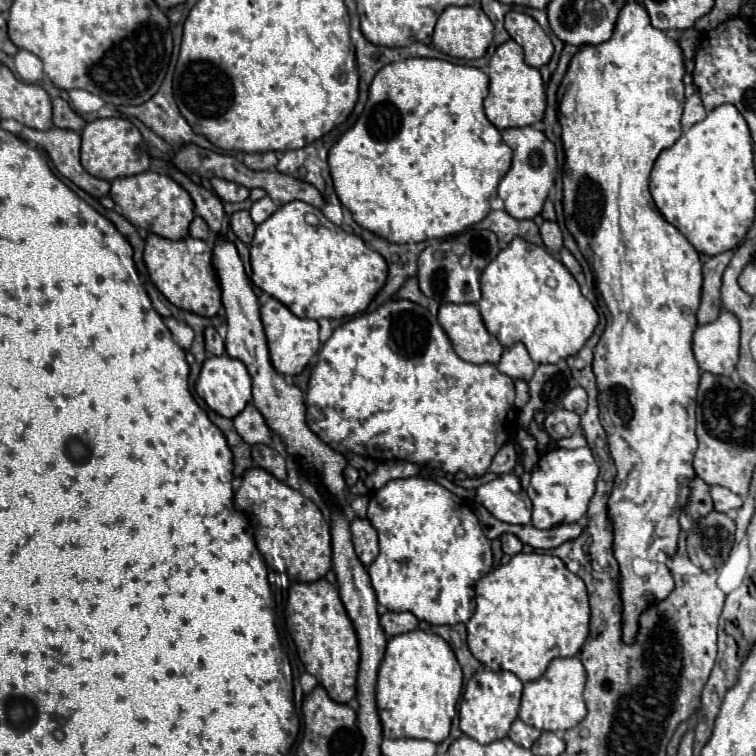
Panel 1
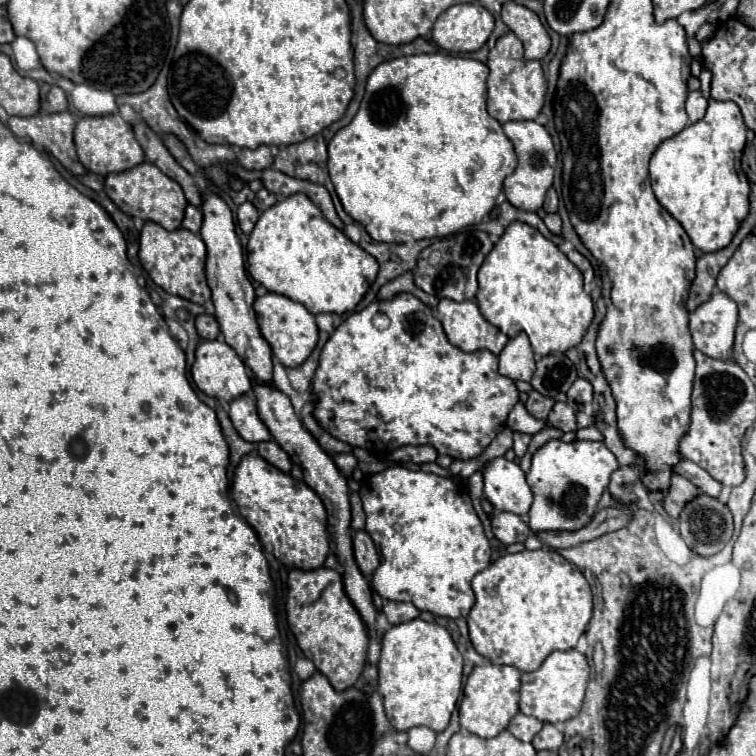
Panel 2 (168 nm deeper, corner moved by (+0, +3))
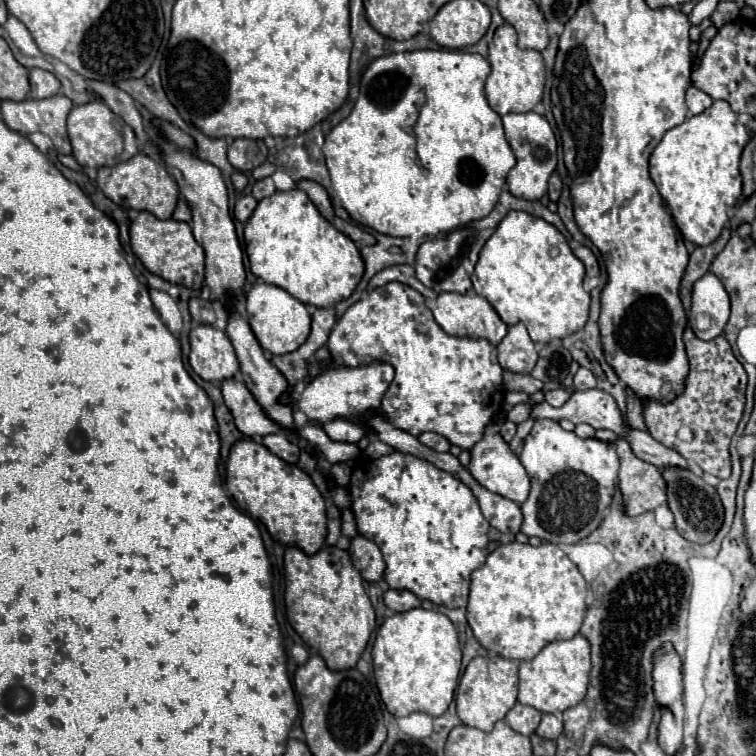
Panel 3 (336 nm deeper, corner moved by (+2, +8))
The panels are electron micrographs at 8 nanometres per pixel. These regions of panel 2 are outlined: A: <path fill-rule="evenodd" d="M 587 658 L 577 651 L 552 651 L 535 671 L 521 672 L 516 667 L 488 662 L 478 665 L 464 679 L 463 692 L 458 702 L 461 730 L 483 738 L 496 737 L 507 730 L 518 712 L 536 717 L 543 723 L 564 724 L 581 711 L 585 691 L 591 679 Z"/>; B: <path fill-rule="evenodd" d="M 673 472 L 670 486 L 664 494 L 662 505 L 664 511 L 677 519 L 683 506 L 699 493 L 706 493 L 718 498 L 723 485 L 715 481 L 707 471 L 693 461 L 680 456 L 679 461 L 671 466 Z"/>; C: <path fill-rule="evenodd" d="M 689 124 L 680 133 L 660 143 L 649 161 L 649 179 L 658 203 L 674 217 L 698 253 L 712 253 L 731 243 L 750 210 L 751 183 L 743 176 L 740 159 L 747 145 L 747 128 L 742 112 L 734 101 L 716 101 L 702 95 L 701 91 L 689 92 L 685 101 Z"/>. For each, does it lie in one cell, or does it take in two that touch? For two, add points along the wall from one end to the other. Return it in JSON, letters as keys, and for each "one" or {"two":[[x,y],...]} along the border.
{"A":{"two":[[521,672],[518,692],[519,711]]},"B":{"two":[[673,474],[677,473],[683,476],[701,492]]},"C":{"two":[[709,103],[703,116],[689,124]]}}

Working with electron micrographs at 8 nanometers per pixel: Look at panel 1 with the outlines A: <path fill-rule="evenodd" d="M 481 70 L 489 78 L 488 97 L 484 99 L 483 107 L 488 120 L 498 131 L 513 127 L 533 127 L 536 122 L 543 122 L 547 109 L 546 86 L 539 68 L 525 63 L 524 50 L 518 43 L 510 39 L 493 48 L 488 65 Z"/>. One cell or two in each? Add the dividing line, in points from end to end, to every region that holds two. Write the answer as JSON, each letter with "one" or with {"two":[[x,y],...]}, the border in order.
{"A":"one"}

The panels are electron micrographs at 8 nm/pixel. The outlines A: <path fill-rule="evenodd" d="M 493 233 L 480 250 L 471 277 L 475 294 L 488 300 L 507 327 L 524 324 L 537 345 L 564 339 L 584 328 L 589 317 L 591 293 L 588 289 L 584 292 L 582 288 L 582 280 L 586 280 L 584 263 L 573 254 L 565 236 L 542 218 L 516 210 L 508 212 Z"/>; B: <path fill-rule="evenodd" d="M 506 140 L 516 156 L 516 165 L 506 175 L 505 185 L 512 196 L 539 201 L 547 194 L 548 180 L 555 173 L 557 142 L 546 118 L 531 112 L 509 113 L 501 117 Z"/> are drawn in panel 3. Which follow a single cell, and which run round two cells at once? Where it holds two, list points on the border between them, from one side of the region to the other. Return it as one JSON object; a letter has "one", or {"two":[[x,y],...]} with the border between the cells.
{"A":"one","B":"one"}

